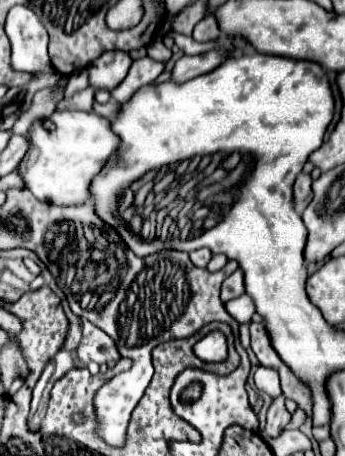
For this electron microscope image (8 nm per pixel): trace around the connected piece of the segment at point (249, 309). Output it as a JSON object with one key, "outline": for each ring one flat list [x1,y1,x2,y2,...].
{"outline":[[242,295,238,299,234,299,232,303,226,303,226,311,238,321,238,323,250,323,252,315,256,313,256,305,248,295]]}

